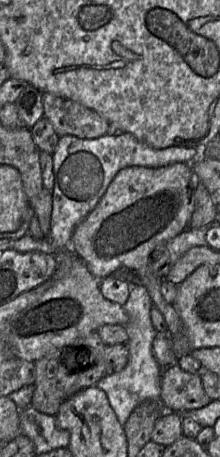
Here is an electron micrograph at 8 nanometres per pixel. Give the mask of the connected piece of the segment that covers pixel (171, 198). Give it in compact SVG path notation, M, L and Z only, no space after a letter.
M174 163L163 167L151 168L144 166L130 166L121 169L107 187L105 193L95 208L75 227L70 249L84 262L88 271L98 280L112 275L120 268L126 268L140 279L150 295L152 306L163 315L167 325L167 333L174 340L185 339L183 323L174 305L165 301L161 294L164 280L159 275L149 273L151 253L178 234L190 227L194 211L195 175L191 164Z

